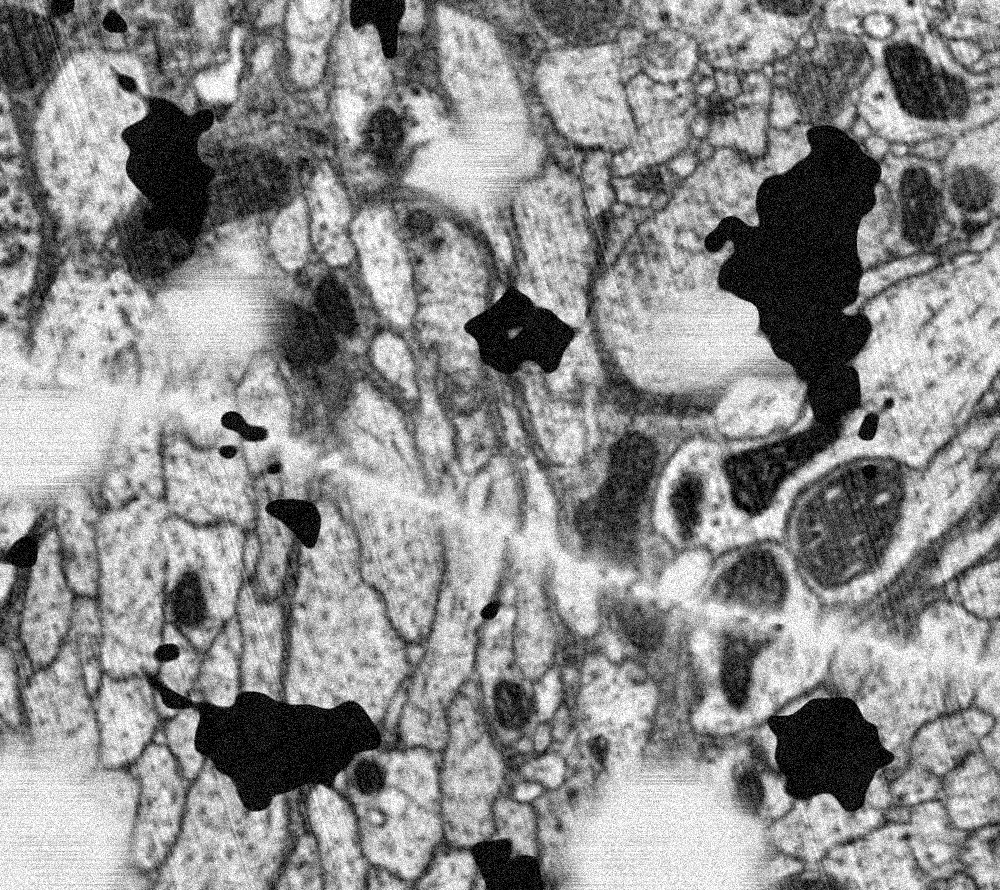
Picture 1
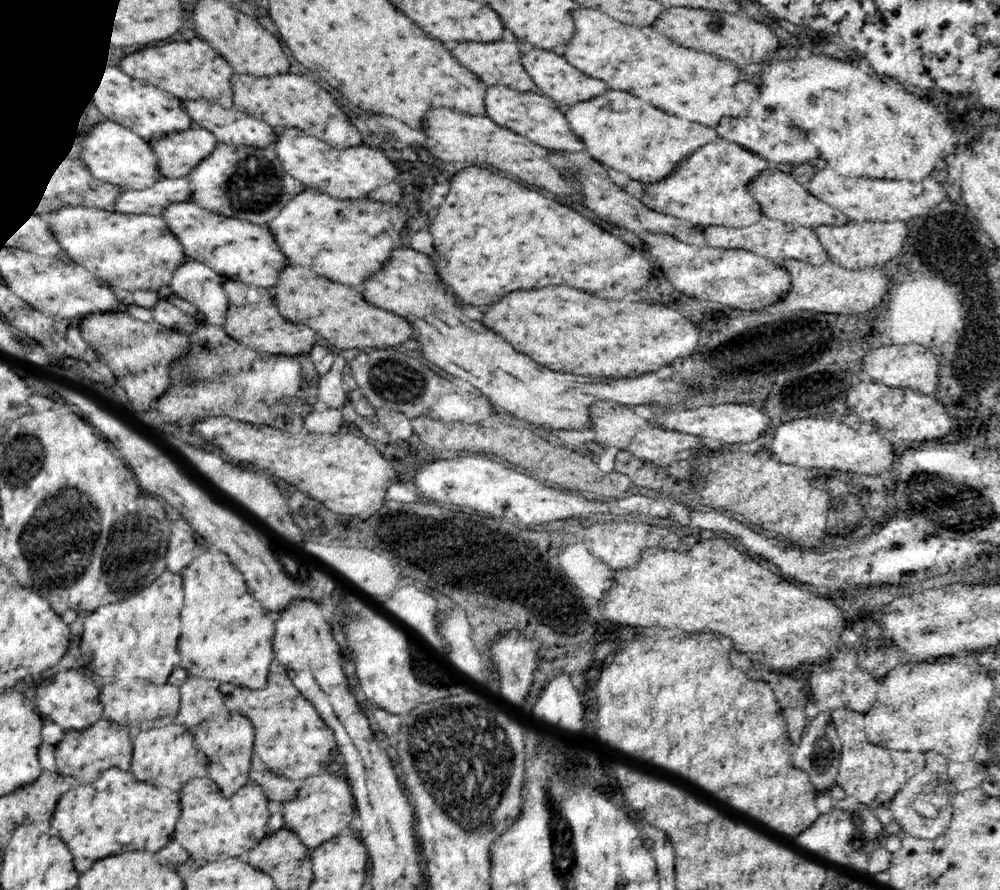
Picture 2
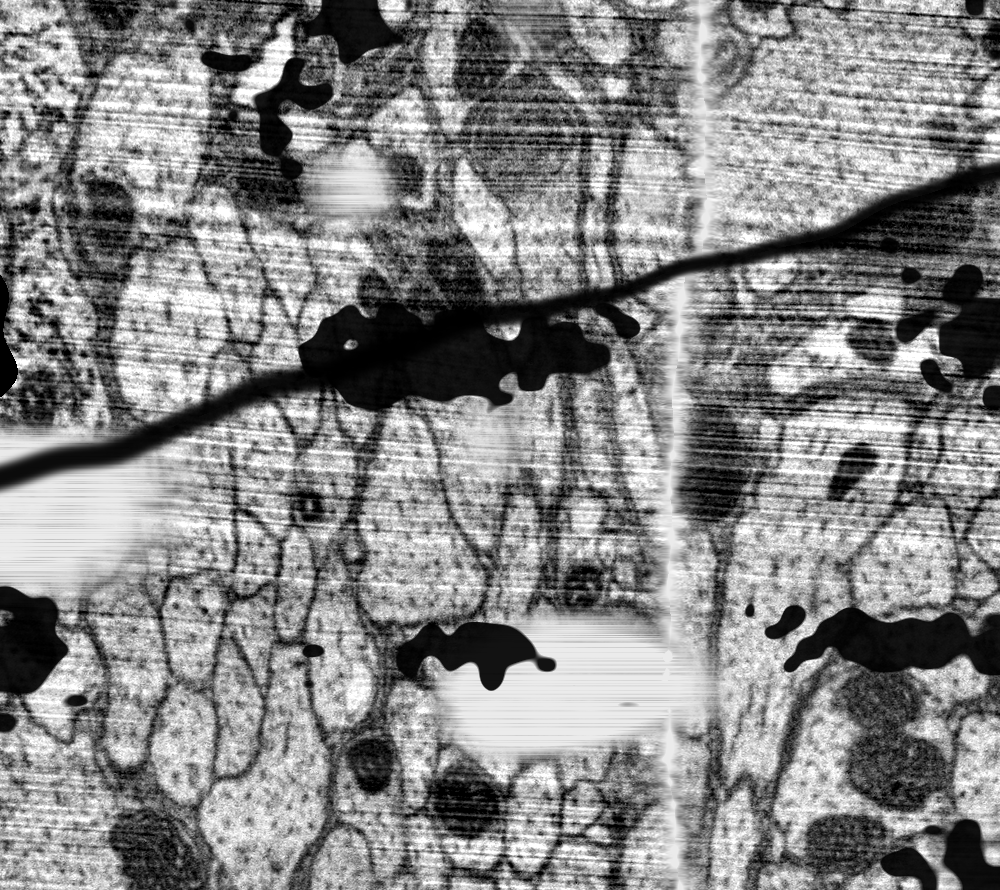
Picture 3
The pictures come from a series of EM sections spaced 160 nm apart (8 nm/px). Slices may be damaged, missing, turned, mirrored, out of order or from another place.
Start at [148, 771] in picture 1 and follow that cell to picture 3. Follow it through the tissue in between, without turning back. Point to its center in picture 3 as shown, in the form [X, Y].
[239, 699]

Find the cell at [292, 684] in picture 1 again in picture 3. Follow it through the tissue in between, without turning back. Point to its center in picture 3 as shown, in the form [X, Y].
[418, 565]

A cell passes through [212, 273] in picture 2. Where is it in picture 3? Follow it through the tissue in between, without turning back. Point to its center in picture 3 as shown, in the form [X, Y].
[582, 803]

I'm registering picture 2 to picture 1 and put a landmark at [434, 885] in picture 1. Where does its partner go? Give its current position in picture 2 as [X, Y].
[275, 248]

